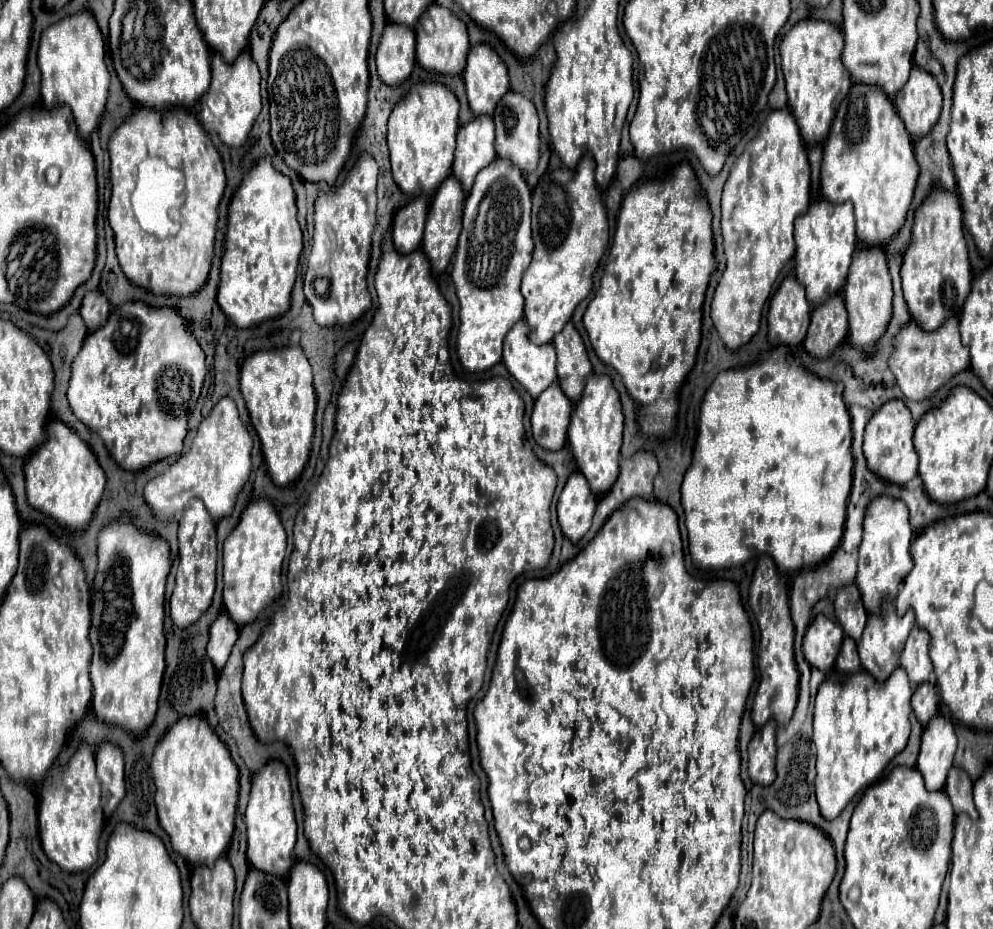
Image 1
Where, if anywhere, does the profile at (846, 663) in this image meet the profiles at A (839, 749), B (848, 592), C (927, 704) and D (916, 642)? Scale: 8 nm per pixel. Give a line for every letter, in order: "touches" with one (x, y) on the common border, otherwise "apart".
A: touches (845, 673)
B: touches (851, 638)
C: apart
D: apart

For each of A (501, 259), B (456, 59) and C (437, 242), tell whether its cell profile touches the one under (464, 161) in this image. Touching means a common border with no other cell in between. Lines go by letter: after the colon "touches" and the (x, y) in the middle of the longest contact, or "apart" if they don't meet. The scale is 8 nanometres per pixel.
A: touches (478, 174)
B: apart
C: touches (460, 183)

